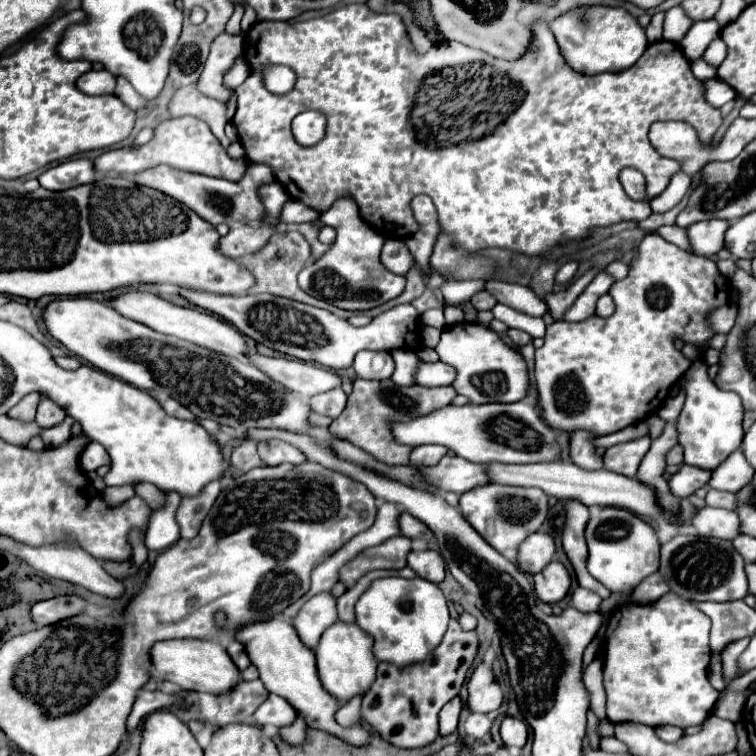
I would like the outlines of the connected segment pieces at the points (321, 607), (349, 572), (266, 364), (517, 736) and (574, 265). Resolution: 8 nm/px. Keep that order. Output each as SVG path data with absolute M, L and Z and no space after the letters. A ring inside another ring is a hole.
M320 593L304 603L300 615L294 619L294 627L302 643L314 649L322 637L322 633L334 625L338 619L336 613L336 599L330 593Z
M398 535L398 537L384 541L382 545L368 547L364 551L360 551L360 555L356 555L352 561L348 561L340 569L338 581L346 589L350 589L368 571L374 571L374 569L404 569L406 557L410 553L410 543L412 541L408 541L408 537Z
M256 351L246 353L248 363L264 371L272 381L284 385L286 389L302 395L312 397L316 393L324 393L328 389L340 387L342 381L336 373L316 367L314 363L304 363L300 359L286 359L286 357L264 357Z
M506 717L500 727L500 735L506 747L524 747L528 739L528 727L516 717Z
M571 260L562 265L555 276L555 282L563 284L571 281L575 277L578 266L579 264L575 260Z

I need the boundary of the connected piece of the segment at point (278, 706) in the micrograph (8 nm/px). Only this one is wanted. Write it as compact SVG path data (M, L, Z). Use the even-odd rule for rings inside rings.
M270 693L268 699L254 711L254 723L258 727L262 725L276 725L276 727L284 727L290 725L296 719L296 709L280 695Z

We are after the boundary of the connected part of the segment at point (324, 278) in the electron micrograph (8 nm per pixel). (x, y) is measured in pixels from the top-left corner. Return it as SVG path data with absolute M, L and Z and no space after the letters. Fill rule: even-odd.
M338 199L328 211L320 215L320 221L326 225L336 227L336 241L332 243L330 251L324 253L316 263L310 265L310 295L316 299L328 299L328 303L350 309L350 311L364 311L374 309L404 291L406 279L388 271L380 263L380 249L384 245L384 237L370 227L366 221L360 219L358 207L352 199Z

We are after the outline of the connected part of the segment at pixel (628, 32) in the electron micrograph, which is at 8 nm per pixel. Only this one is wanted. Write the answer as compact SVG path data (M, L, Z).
M588 5L580 9L570 9L552 19L550 29L568 65L574 67L574 71L586 75L628 69L640 59L640 55L648 47L644 29L636 21L636 17L632 17L624 7Z

